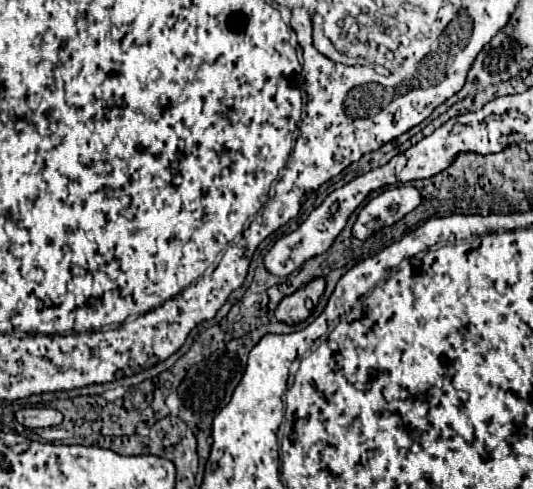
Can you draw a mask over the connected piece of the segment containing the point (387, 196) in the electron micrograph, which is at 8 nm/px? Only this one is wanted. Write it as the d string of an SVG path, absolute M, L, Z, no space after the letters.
M398 185L392 189L384 189L380 195L370 199L358 213L356 223L352 227L352 235L360 241L370 237L370 229L366 227L368 221L380 219L384 225L394 225L406 213L420 205L422 197L420 191L412 185Z

